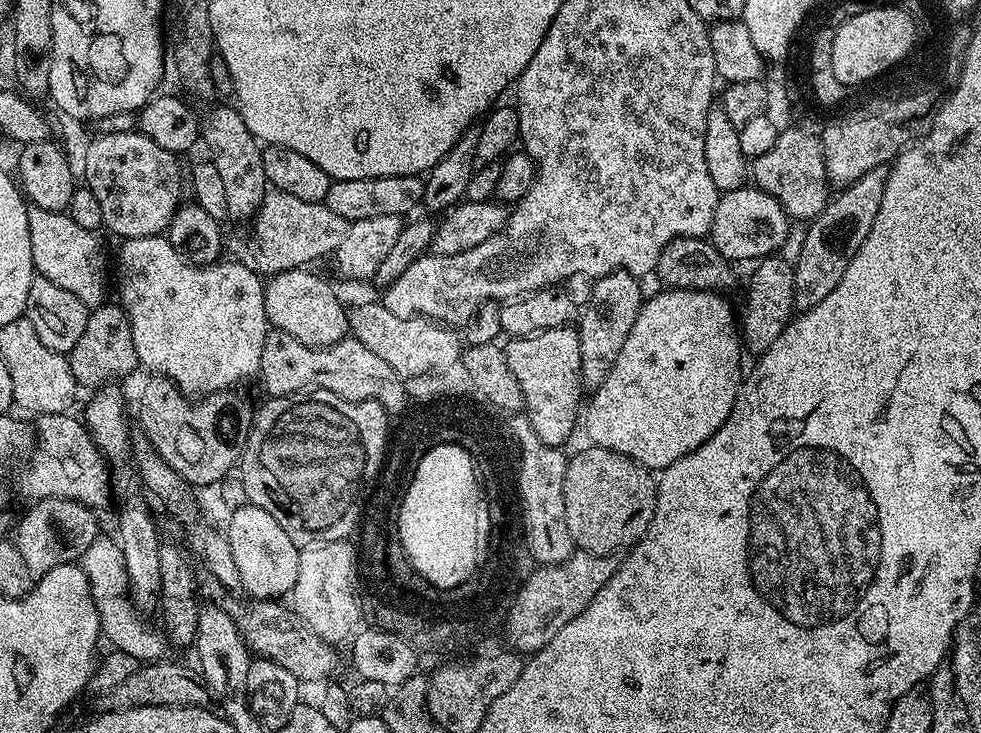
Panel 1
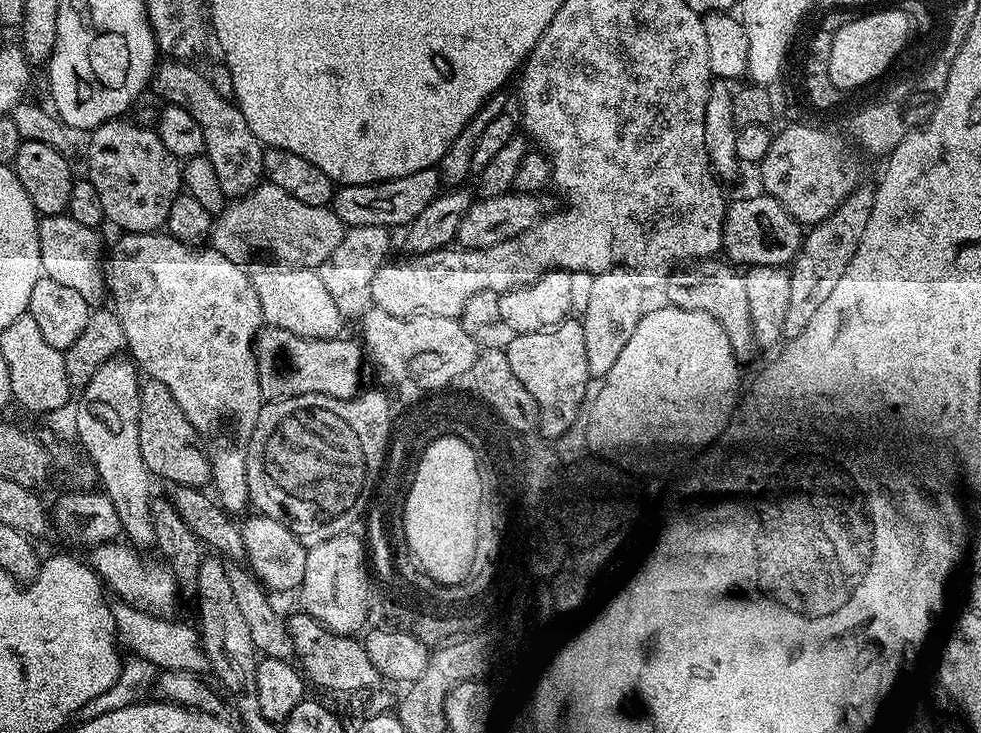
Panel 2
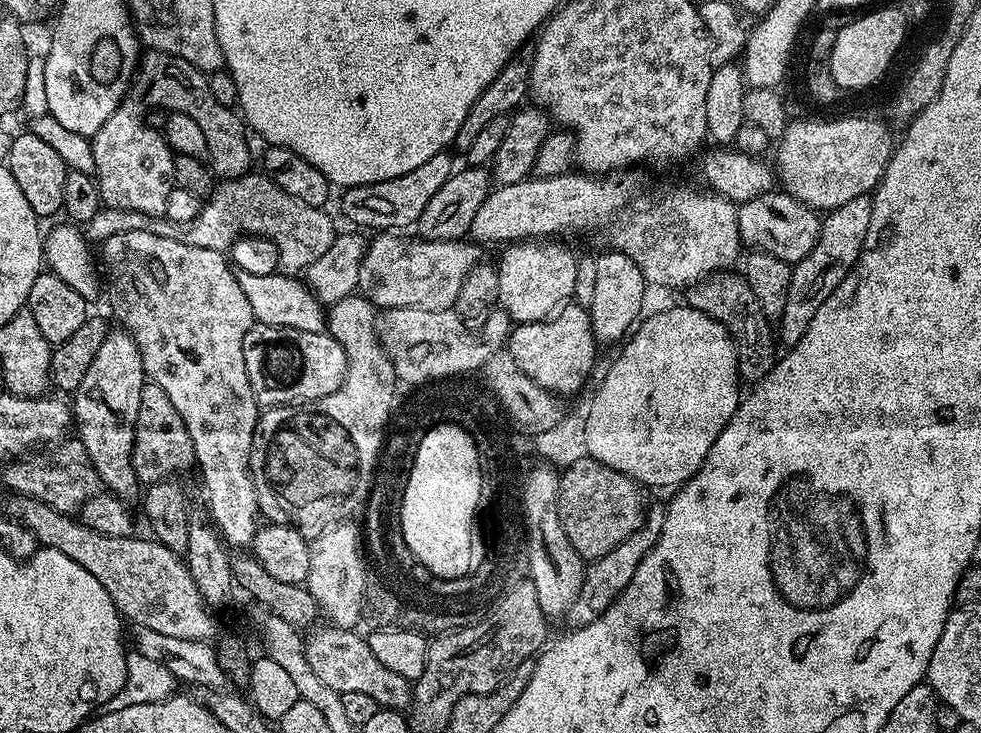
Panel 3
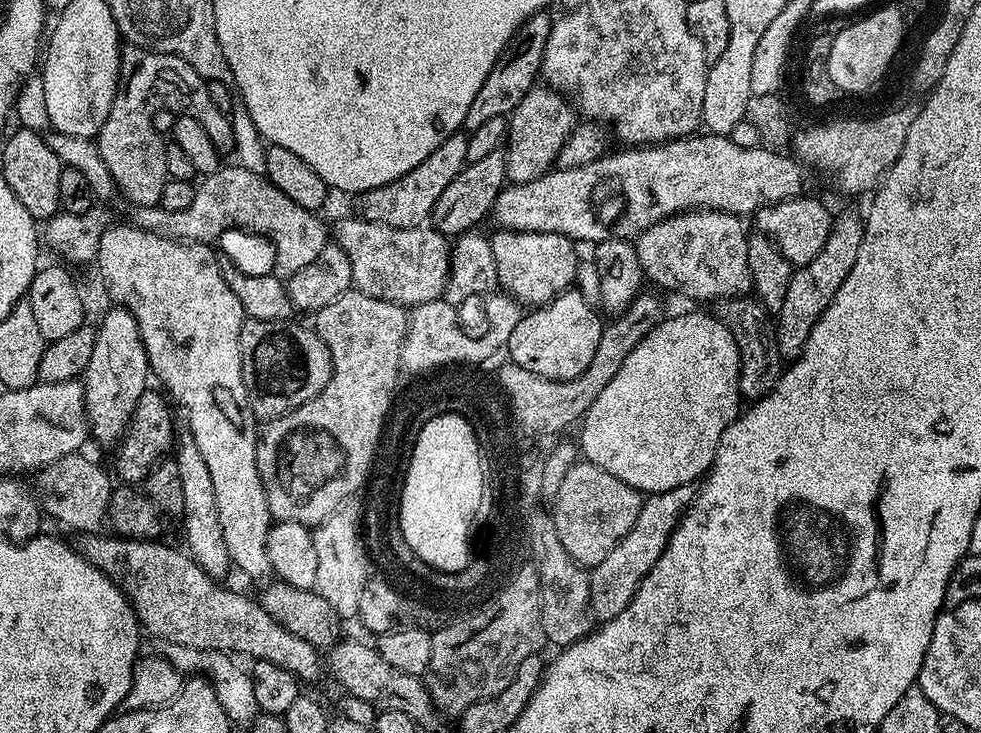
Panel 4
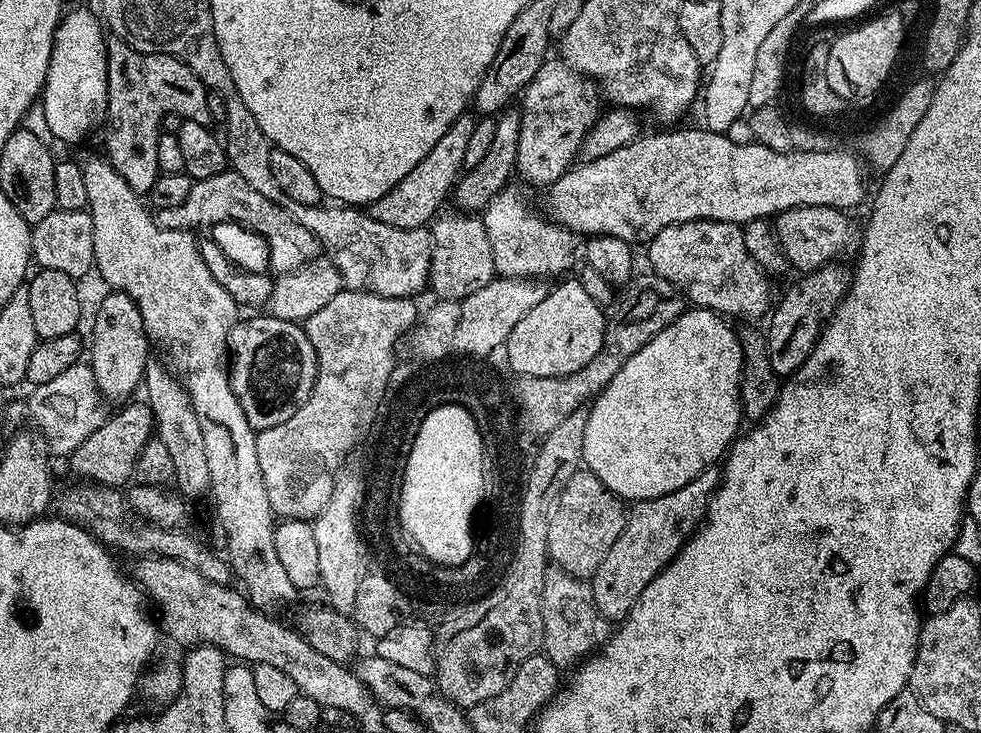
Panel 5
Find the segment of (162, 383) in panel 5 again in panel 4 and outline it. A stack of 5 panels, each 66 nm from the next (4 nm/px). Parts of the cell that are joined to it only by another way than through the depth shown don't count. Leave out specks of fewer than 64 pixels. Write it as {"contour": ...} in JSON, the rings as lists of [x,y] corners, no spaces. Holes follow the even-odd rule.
{"contour":[[[184,430],[174,440],[174,459],[178,466],[178,478],[182,482],[182,506],[184,514],[184,540],[186,551],[192,561],[207,574],[211,580],[220,582],[225,578],[228,568],[233,567],[230,554],[226,550],[226,542],[222,538],[222,522],[218,522],[218,506],[214,502],[214,482],[210,479],[210,470],[206,470],[206,462],[198,451],[198,442],[194,442],[192,433]]]}

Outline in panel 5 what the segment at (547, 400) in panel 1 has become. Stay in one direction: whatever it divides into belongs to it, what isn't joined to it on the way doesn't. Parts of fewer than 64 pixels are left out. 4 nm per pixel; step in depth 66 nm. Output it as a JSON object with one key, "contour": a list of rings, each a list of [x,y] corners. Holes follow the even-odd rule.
{"contour":[[[565,279],[548,291],[542,302],[510,331],[506,343],[509,369],[522,372],[572,372],[572,368],[582,368],[586,362],[598,354],[604,345],[606,312],[582,290],[579,279]]]}

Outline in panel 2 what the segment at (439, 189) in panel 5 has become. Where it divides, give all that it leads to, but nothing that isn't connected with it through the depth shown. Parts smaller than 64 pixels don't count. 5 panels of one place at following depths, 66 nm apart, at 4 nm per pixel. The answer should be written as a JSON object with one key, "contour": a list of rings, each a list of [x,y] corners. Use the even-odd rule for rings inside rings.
{"contour":[[[436,168],[414,170],[402,178],[383,180],[373,184],[342,184],[332,193],[331,210],[348,228],[358,226],[382,226],[389,230],[407,226],[438,195],[442,177]]]}

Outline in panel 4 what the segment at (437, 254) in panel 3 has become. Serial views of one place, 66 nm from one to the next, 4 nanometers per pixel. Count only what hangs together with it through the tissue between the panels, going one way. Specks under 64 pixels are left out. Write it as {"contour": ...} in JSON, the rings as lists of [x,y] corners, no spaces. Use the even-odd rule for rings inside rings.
{"contour":[[[351,219],[337,222],[334,243],[350,258],[355,291],[401,306],[417,306],[445,295],[450,271],[449,237],[431,226],[395,228]]]}

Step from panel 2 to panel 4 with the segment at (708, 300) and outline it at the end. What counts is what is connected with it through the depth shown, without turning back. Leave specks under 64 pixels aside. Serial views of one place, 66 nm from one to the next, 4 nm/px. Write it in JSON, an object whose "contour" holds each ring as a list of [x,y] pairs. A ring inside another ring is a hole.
{"contour":[[[721,298],[715,301],[714,315],[727,326],[740,355],[740,394],[745,401],[761,400],[778,382],[782,357],[776,345],[776,329],[764,305],[752,298]]]}

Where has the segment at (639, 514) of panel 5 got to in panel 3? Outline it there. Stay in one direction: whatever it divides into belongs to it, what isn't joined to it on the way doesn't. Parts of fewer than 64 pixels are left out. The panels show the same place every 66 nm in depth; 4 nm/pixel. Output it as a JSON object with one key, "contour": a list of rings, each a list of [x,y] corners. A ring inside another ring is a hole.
{"contour":[[[653,505],[644,519],[644,524],[629,538],[624,539],[612,551],[608,551],[599,559],[591,561],[586,567],[583,576],[582,589],[578,592],[578,598],[571,603],[570,610],[564,617],[565,623],[573,628],[580,628],[582,625],[589,625],[601,617],[606,609],[620,596],[622,590],[629,585],[630,579],[634,576],[635,570],[641,564],[642,558],[653,548],[660,536],[661,528],[664,525],[665,509]]]}

